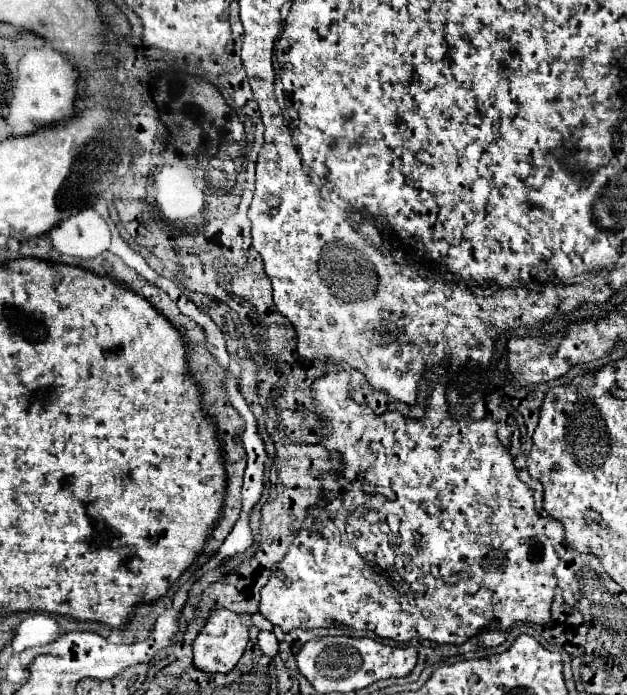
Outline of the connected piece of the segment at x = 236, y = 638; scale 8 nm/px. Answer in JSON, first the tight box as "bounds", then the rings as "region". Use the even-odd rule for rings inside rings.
{"bounds":[192,608,248,672],"region":[[[212,608],[204,628],[198,632],[192,648],[194,648],[194,664],[204,672],[230,672],[238,660],[242,658],[248,644],[248,630],[240,624],[238,616],[226,608]]]}

